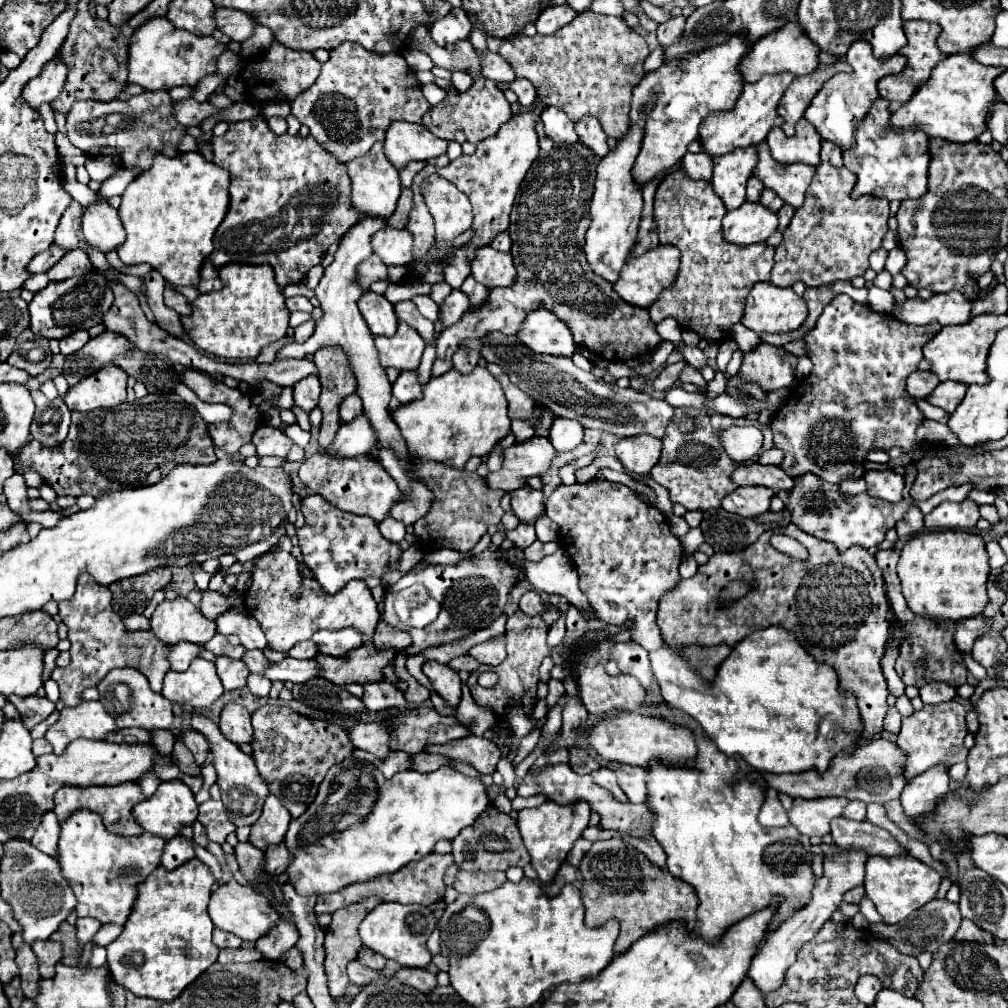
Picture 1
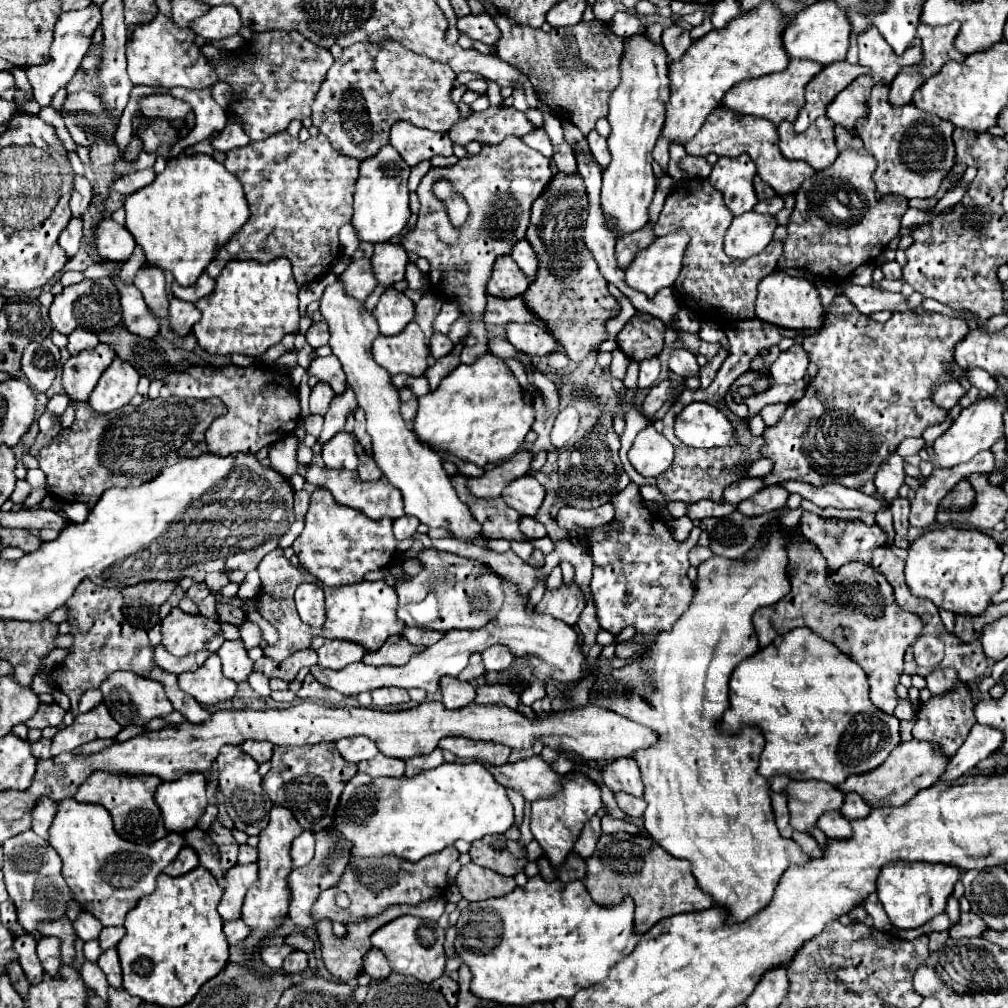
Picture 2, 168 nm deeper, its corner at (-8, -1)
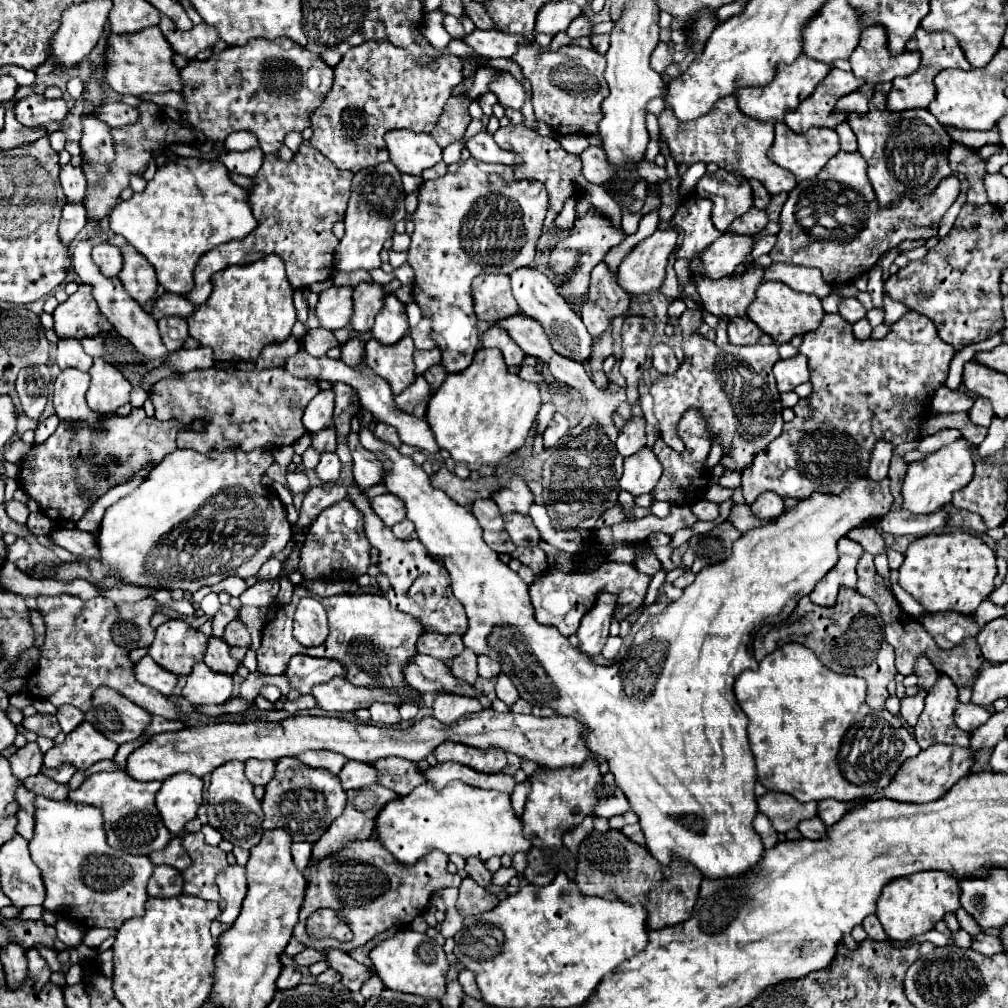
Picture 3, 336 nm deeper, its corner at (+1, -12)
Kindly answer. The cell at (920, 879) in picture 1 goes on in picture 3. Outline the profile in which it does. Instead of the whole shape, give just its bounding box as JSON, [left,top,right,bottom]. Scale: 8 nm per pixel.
[876,872,960,940]

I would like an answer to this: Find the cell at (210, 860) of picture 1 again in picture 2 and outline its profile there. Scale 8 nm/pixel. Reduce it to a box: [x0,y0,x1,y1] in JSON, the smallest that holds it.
[49,799,185,927]

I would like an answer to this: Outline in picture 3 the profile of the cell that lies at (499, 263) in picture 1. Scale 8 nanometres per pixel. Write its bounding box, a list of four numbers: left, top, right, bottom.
[472,274,518,324]

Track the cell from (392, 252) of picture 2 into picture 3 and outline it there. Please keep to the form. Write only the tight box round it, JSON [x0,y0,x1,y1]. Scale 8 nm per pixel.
[350,284,384,334]

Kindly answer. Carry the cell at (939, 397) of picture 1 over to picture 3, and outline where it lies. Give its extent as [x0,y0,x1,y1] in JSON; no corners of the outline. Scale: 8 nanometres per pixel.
[968,398,994,426]

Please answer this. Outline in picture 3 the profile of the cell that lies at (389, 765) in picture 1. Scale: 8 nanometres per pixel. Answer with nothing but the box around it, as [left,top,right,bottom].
[338,760,376,790]

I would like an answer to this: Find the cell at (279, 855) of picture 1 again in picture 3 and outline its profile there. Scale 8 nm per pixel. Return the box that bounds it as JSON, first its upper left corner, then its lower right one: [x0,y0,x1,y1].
[292,842,312,870]

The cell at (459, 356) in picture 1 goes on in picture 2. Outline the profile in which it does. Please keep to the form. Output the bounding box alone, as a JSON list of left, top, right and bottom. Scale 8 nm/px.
[401,135,553,365]

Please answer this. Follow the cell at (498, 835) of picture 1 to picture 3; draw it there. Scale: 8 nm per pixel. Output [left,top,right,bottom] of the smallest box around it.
[466,858,492,886]

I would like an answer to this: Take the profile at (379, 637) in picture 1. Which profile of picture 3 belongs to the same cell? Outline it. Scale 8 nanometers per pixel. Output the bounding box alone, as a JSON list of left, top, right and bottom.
[418,632,464,660]

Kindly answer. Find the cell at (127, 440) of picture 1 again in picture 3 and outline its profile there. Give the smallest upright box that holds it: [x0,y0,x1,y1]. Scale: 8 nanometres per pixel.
[20,408,182,522]

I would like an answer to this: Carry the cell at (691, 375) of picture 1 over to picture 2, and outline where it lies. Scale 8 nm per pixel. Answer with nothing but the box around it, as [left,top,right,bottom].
[669,349,701,379]

